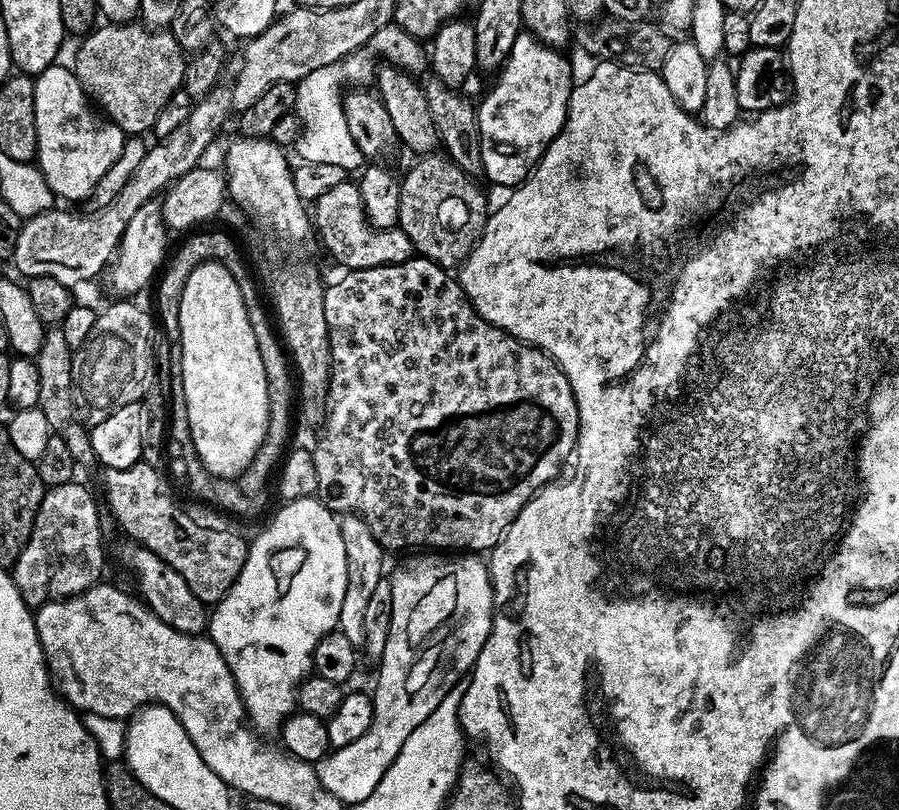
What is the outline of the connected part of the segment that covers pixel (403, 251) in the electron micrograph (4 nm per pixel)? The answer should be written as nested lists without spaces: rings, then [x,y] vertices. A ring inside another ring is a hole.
[[[346,178],[338,186],[326,190],[310,208],[310,219],[315,235],[320,235],[324,248],[341,264],[341,269],[381,268],[387,264],[401,264],[413,259],[414,249],[410,238],[398,226],[395,228],[376,228],[366,218],[362,206],[359,183]]]

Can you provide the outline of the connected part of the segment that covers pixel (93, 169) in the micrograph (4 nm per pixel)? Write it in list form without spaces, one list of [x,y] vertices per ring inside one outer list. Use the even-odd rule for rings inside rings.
[[[51,64],[35,77],[34,126],[38,134],[35,163],[56,198],[87,201],[98,178],[122,154],[126,133],[93,107],[75,71],[63,68],[62,64]]]

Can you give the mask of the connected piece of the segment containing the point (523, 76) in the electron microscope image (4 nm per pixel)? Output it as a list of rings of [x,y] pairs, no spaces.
[[[521,31],[518,38],[514,38],[514,47],[506,62],[495,73],[492,89],[484,96],[484,101],[479,101],[476,117],[478,130],[482,138],[482,166],[484,176],[492,179],[496,184],[519,186],[527,180],[532,169],[539,164],[542,154],[550,146],[550,142],[566,122],[568,113],[568,99],[574,87],[572,80],[572,64],[564,57],[563,51],[550,48],[543,44],[531,32]]]

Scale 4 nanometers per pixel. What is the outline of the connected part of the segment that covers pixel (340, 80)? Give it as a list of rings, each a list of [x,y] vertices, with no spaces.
[[[353,53],[338,63],[312,70],[305,78],[297,81],[294,114],[300,121],[301,133],[296,139],[294,151],[302,162],[329,163],[341,166],[346,172],[359,171],[365,165],[366,157],[354,144],[354,138],[350,138],[350,130],[346,127],[343,104],[346,79],[354,80],[364,72],[362,57],[361,53]]]

